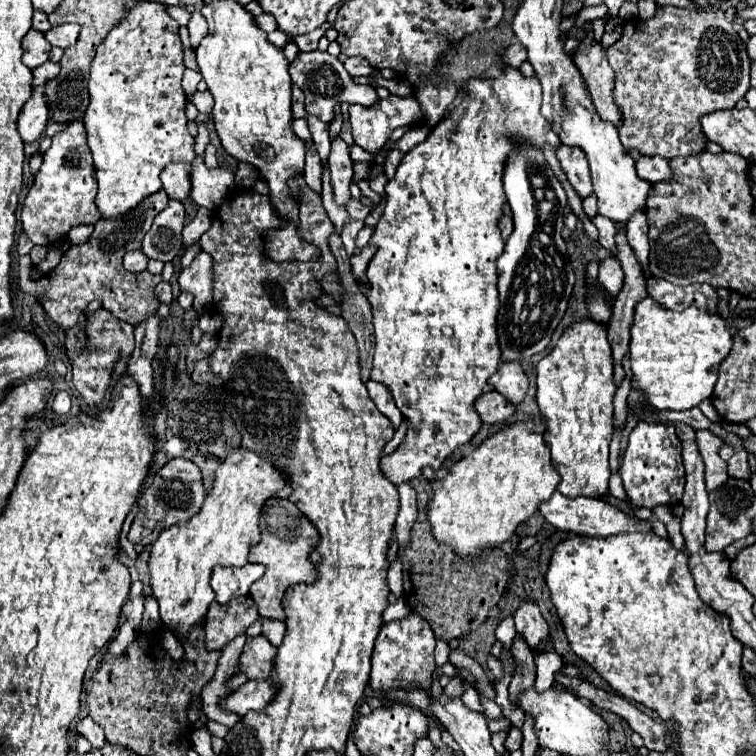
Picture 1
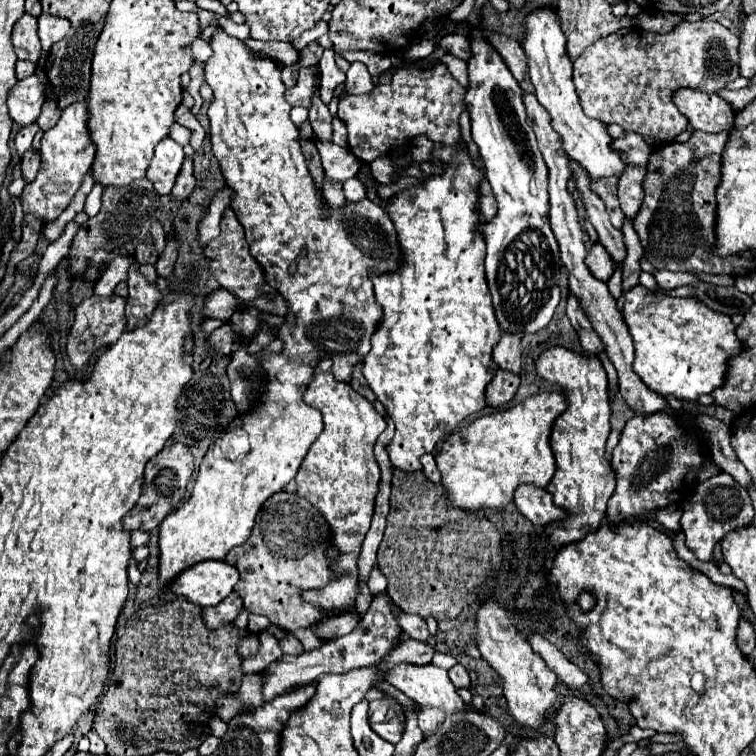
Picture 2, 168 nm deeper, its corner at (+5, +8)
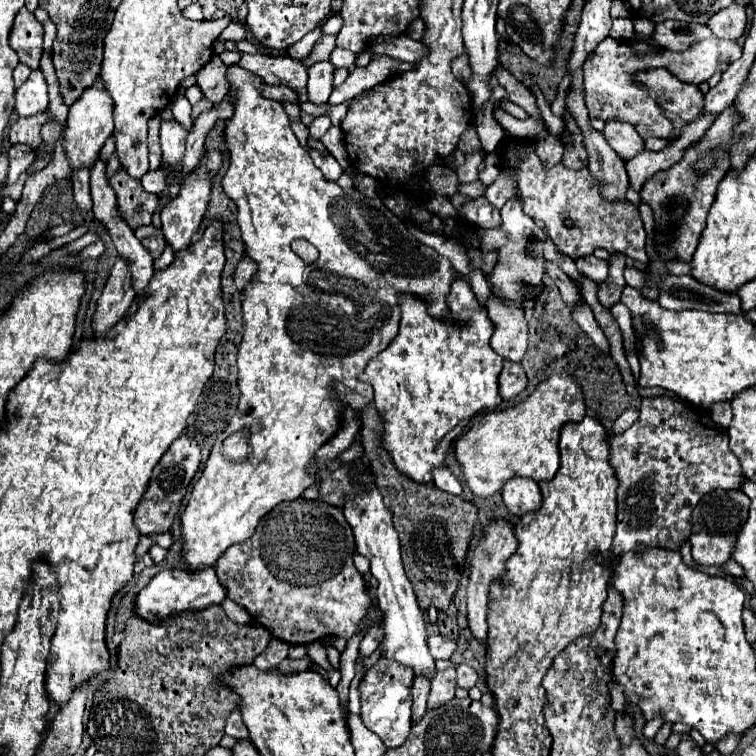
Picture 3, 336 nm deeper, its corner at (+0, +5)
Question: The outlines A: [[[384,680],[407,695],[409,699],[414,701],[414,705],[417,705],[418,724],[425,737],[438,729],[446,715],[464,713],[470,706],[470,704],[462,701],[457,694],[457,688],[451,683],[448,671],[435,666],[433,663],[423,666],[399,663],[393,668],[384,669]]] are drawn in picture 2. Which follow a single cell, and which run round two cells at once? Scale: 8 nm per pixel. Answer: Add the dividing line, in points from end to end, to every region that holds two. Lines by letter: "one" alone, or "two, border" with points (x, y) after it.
A: two, border (418, 707), (421, 704), (437, 706), (446, 714)

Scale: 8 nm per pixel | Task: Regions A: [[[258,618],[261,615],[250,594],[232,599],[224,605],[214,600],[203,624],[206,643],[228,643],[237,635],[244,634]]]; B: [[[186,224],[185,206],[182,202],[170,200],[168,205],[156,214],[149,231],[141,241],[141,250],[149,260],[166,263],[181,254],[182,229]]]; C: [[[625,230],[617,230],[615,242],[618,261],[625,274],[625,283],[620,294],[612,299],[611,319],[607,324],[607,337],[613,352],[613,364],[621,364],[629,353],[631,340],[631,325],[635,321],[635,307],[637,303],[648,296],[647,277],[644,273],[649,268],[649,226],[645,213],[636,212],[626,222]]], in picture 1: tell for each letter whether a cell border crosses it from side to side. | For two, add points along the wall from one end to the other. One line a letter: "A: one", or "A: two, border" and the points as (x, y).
A: one
B: one
C: two, border (625, 230), (624, 236), (630, 250), (643, 271)

